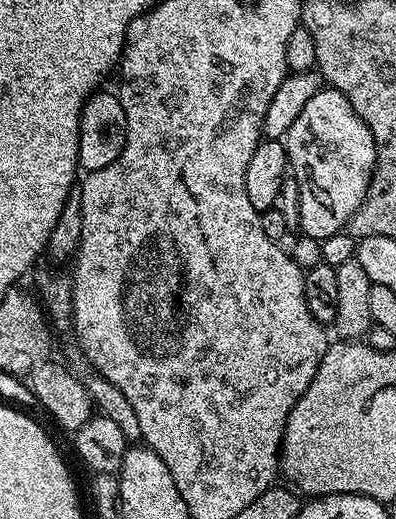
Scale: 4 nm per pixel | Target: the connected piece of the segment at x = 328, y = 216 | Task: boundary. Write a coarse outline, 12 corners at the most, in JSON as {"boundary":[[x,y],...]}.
{"boundary":[[323,86],[284,143],[301,231],[343,231],[378,157],[372,130]]}

